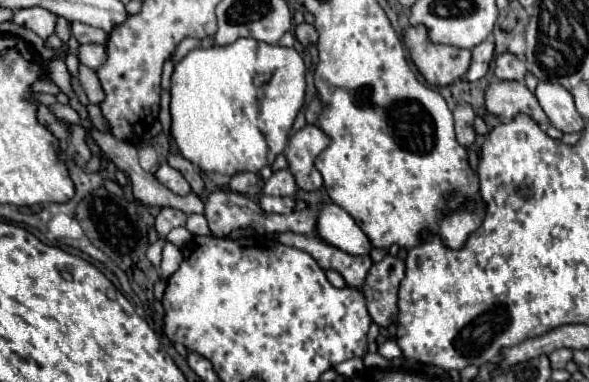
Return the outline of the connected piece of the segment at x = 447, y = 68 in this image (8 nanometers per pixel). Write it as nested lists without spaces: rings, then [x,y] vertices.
[[[404,27],[404,43],[412,49],[412,61],[430,85],[450,85],[468,71],[470,51],[430,43],[424,27]]]

